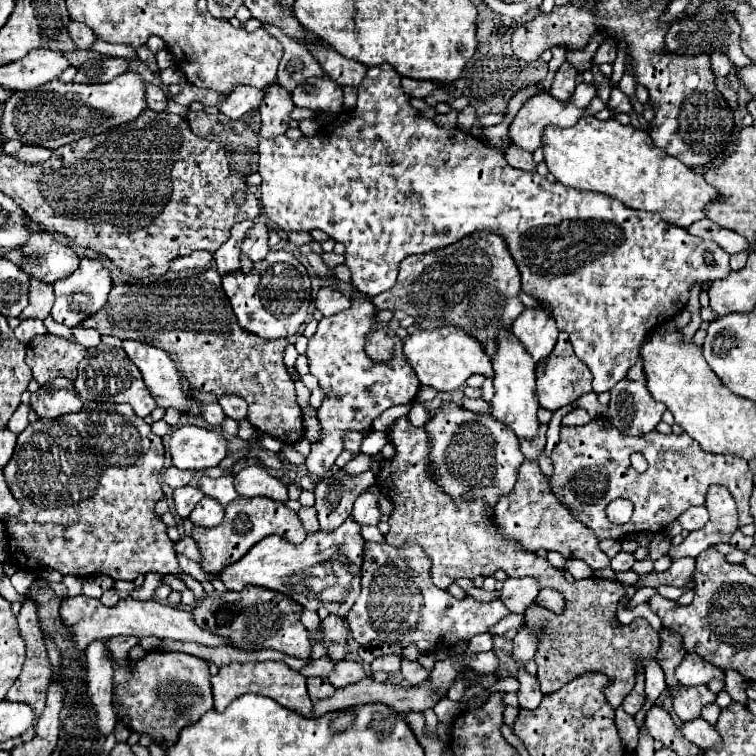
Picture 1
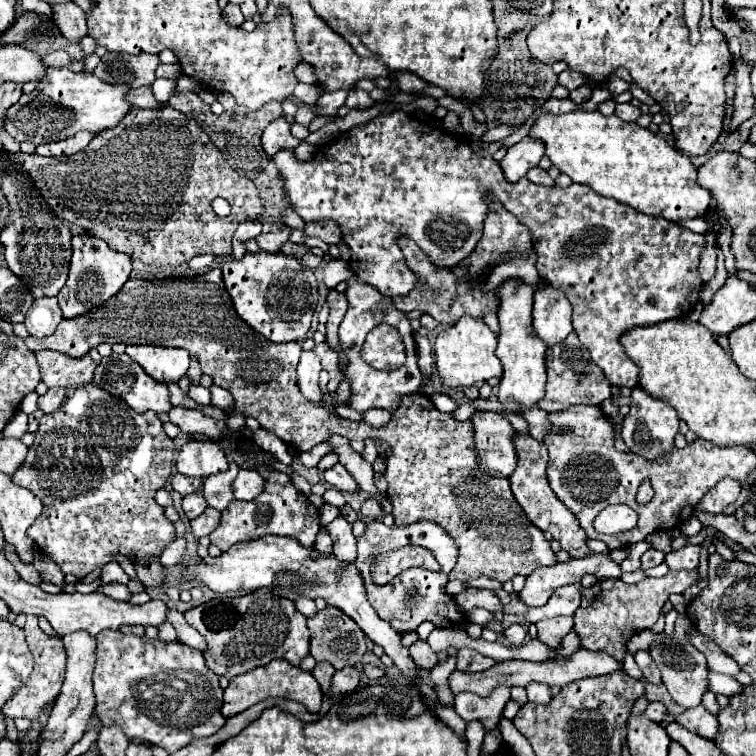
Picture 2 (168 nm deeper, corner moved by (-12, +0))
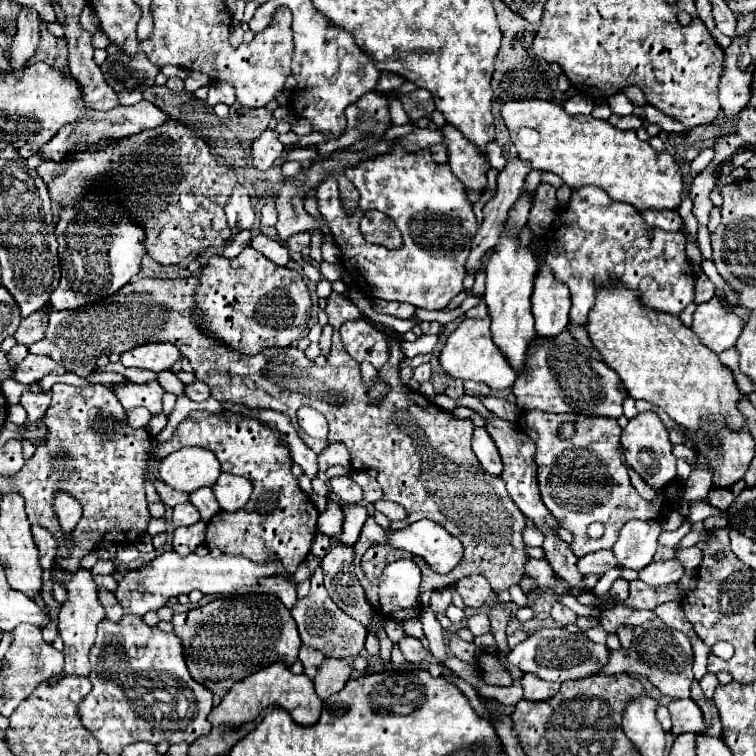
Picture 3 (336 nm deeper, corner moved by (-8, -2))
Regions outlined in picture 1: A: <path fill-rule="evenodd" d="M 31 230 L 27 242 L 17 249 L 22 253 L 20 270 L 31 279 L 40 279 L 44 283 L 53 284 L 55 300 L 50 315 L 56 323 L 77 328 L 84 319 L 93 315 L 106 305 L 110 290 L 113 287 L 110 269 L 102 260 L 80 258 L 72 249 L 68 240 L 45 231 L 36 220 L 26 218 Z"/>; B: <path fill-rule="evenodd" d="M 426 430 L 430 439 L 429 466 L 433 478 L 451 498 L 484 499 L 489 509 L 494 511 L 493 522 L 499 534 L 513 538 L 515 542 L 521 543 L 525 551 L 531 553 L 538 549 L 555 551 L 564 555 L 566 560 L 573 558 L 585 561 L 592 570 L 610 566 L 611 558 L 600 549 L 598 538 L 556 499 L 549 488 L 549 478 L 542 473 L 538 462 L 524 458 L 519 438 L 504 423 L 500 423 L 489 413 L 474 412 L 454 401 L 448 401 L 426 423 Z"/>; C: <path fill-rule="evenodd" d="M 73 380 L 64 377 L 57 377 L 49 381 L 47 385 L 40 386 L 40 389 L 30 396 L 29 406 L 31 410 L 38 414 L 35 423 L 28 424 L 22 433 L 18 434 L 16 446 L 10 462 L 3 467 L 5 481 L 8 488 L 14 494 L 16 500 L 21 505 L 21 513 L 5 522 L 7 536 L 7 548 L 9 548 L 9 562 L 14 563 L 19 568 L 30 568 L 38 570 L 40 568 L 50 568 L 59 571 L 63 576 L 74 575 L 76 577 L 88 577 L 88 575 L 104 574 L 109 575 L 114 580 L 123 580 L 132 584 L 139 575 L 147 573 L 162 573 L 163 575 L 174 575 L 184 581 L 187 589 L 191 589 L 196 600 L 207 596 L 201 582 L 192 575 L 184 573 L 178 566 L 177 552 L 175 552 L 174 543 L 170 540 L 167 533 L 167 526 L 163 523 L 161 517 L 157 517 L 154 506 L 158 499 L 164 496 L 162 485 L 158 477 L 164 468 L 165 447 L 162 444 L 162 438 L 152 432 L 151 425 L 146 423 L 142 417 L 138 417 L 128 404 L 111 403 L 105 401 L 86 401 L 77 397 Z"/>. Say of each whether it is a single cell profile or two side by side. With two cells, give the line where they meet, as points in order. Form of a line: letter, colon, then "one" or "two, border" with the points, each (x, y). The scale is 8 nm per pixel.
A: two, border (81, 258), (76, 268), (70, 274), (52, 283)
B: two, border (525, 458), (519, 465), (514, 485), (495, 503), (493, 509)
C: two, border (83, 402), (78, 412), (39, 418)

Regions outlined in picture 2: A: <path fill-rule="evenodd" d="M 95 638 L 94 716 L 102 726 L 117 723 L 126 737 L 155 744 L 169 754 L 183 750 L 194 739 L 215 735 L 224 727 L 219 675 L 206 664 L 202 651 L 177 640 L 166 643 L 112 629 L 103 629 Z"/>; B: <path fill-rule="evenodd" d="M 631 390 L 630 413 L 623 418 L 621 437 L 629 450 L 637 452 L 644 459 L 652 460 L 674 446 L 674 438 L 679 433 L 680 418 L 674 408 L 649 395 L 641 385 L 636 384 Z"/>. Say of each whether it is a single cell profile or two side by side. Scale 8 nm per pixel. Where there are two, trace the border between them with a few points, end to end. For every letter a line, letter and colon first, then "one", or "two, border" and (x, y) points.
A: one
B: one

